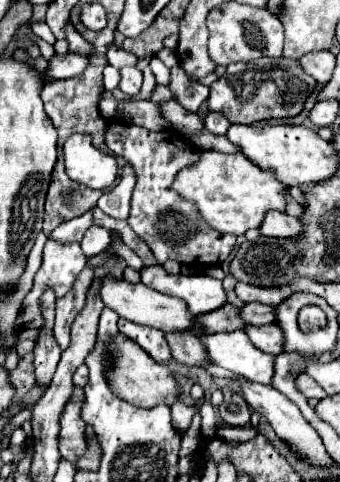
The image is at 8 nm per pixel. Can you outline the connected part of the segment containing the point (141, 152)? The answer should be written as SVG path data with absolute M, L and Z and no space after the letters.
M115 119L115 123L107 123L105 143L113 153L129 157L129 165L135 169L137 183L131 197L129 227L149 245L159 263L175 259L183 265L219 265L229 257L235 245L235 235L213 231L205 225L193 203L181 199L169 189L177 171L199 159L199 149L191 147L175 129L153 133L137 125L121 123L119 119Z

